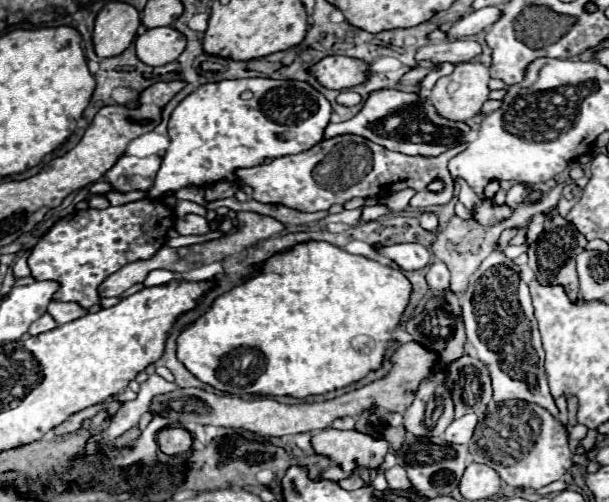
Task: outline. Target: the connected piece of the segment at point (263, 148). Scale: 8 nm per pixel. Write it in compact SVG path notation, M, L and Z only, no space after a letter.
M269 77L231 79L219 83L205 83L187 95L169 119L171 145L161 161L161 169L147 197L159 199L165 191L177 191L187 185L211 187L221 181L237 183L237 169L263 165L265 159L277 159L311 149L323 141L325 127L331 119L331 103L315 87L305 81L277 81Z

